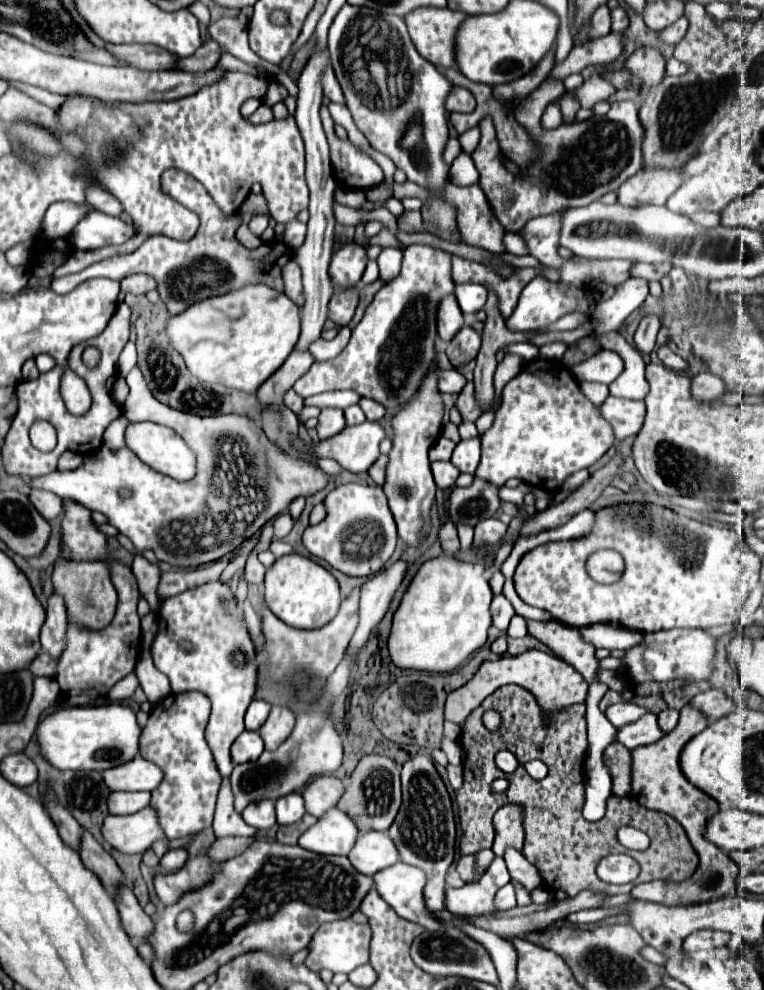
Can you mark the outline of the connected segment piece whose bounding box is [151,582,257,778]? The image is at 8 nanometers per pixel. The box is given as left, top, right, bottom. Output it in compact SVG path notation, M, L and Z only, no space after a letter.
M207 582L199 588L185 590L185 592L177 594L173 598L167 598L163 602L161 610L157 612L157 620L159 620L159 632L151 646L153 662L155 662L157 670L169 678L171 690L175 694L197 690L197 692L207 694L207 698L211 700L211 718L207 724L205 738L207 738L207 744L215 756L221 778L229 778L231 770L233 770L233 760L231 760L229 750L231 750L231 744L235 742L235 738L245 730L243 716L245 716L249 702L253 700L255 684L257 684L257 662L255 662L253 642L251 642L245 626L239 620L239 608L233 600L233 592L221 582Z

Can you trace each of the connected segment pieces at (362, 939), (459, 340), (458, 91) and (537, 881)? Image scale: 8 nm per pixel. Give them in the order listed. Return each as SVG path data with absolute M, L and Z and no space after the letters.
M353 920L327 922L313 936L313 940L309 944L309 956L305 960L305 966L311 968L313 972L327 968L331 972L349 974L351 970L369 962L369 940L371 940L369 924L355 924Z
M463 326L457 336L449 342L447 346L447 358L451 360L451 364L463 366L471 360L477 358L479 354L479 346L481 346L481 334L475 332L471 326Z
M455 86L453 90L451 90L451 94L447 96L447 104L445 104L445 108L449 110L449 112L473 112L475 110L475 98L473 98L473 94L471 92L467 92L465 88L461 88L461 86Z
M507 848L505 852L505 862L507 862L507 868L509 868L509 874L511 878L515 878L517 882L521 882L529 892L537 886L541 886L541 876L537 872L537 868L533 864L529 864L525 860L525 856L515 850L515 848Z

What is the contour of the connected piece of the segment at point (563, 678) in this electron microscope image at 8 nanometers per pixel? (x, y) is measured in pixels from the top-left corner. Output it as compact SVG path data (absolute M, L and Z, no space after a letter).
M527 650L519 656L501 656L495 662L485 662L479 672L461 688L457 688L455 692L451 692L447 696L447 704L445 704L445 720L455 722L457 726L461 726L467 716L479 708L479 704L483 704L483 700L497 690L499 686L505 684L517 684L529 692L533 692L539 700L539 706L545 710L555 710L555 708L563 708L569 704L577 704L577 702L585 702L587 696L587 688L585 688L585 680L583 676L567 662L563 662L561 658L557 658L551 652L543 652L543 650Z

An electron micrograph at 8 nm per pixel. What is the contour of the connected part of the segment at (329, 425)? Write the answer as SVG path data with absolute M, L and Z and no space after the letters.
M323 408L321 410L319 424L317 424L317 432L319 432L321 440L327 440L329 436L335 436L343 428L345 428L343 410L339 410L339 408Z

